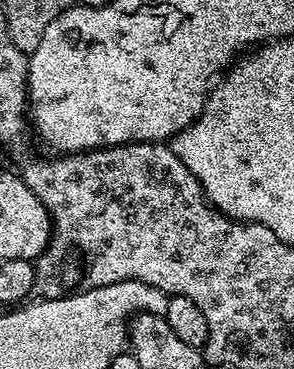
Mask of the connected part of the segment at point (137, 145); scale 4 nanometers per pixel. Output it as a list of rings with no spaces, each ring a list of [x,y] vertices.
[[[135,142],[117,144],[111,148],[96,148],[89,152],[62,154],[58,160],[34,160],[20,169],[23,182],[44,202],[50,214],[52,235],[50,245],[44,249],[34,265],[34,291],[38,300],[55,300],[61,296],[71,295],[79,290],[98,288],[98,248],[86,246],[86,228],[94,224],[98,228],[98,188],[102,184],[146,184],[154,171],[162,172],[162,176],[183,176],[188,170],[184,162],[174,153],[173,147],[162,142]]]

